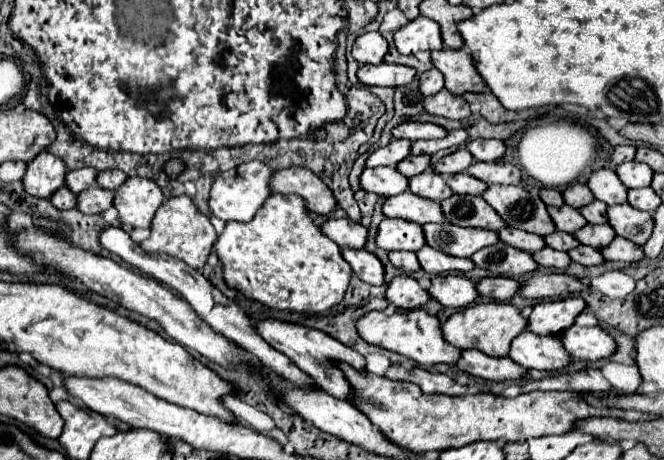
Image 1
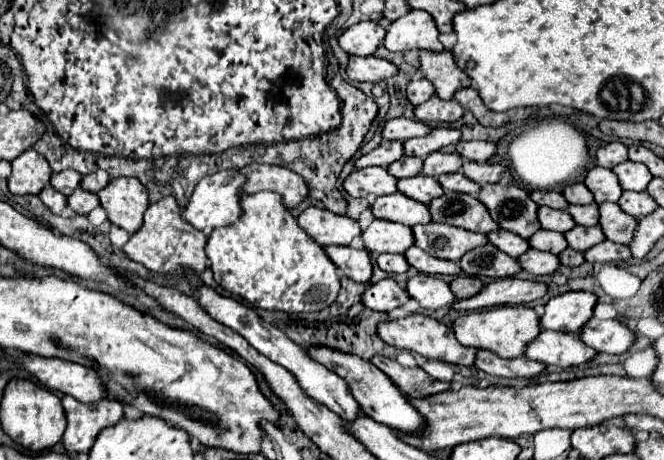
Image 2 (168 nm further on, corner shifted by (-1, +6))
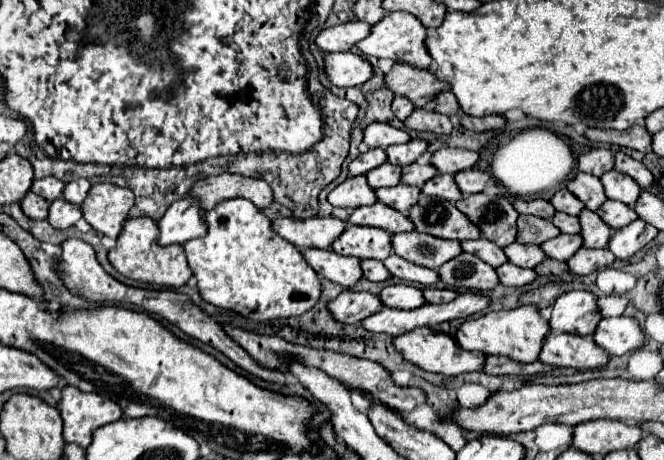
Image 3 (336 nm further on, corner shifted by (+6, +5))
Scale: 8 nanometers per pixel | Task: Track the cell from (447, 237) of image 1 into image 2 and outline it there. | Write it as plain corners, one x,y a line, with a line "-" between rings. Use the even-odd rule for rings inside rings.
426,223
412,227
414,245
438,259
458,261
464,253
488,243
486,235
464,231
444,223

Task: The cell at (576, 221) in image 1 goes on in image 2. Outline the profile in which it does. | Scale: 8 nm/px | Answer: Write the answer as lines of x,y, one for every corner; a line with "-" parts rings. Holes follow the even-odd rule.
538,207
538,223
540,223
540,229
558,231
558,233
566,233
572,227
576,227
576,223
566,211
556,211
548,207

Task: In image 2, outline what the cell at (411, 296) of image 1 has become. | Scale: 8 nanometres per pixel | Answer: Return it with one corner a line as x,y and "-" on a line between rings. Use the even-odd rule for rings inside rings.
384,279
384,281
378,281
376,285
370,285
364,295
362,295
362,305
366,309
372,309
372,311
392,311
396,307
400,307
402,303
406,303
410,297
406,293
404,287
400,287
396,281
392,279

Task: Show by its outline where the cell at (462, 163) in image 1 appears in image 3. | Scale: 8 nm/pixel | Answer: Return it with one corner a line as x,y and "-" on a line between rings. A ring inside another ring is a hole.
413,162
413,164
409,164
409,166
403,168
401,182
421,188
421,186
423,186
427,180
431,180
435,174
437,174
437,168
435,168
433,164
419,164
419,162

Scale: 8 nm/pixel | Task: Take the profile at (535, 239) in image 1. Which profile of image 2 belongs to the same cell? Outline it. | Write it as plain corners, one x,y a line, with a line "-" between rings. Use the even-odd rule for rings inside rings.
498,229
498,231
492,231
488,233
488,241
492,245
496,245
500,251
508,253
510,257
520,257
522,253
526,253
530,247
528,247
528,241
510,233
510,231
504,231
504,229

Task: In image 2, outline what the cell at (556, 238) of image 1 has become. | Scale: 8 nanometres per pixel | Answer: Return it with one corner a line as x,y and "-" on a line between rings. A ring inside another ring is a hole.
538,231
536,235
532,235
528,239
528,245
532,249
538,249
538,251
548,251
548,253
554,253
554,255
560,255
568,245
566,245
566,239
564,235
556,233
556,231

